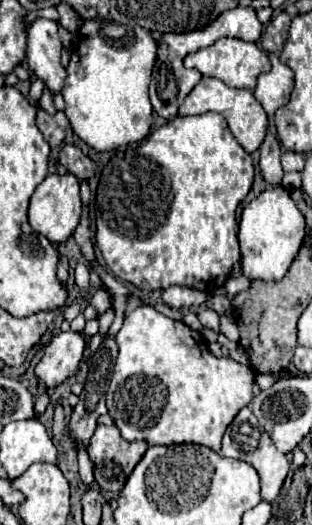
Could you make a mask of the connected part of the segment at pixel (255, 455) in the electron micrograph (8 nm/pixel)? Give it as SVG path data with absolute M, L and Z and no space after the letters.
M262 434L262 436L266 440L260 440L260 446L250 450L250 452L238 450L234 440L222 440L220 454L222 456L234 456L234 458L240 458L240 460L252 464L256 468L256 472L260 474L261 498L272 502L280 494L284 478L290 470L290 463L276 447L270 446L266 434Z

